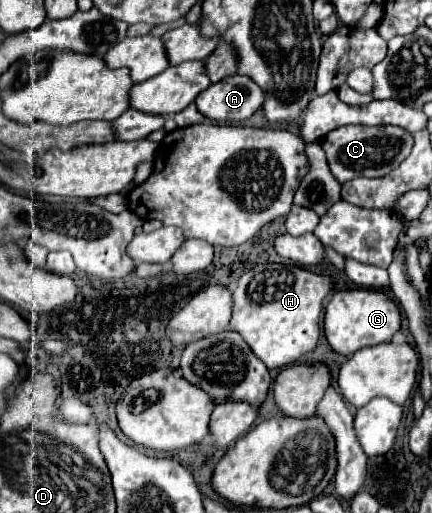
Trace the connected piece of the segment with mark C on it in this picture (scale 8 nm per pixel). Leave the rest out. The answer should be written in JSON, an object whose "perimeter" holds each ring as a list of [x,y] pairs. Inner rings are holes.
{"perimeter":[[[338,127],[332,133],[324,135],[320,141],[326,151],[328,165],[332,175],[346,183],[354,177],[384,177],[392,169],[396,169],[412,151],[414,139],[410,131],[402,131],[402,127]]]}

